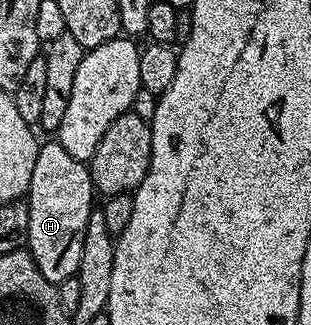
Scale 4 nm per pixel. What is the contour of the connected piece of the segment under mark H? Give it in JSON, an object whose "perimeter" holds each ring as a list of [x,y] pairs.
{"perimeter":[[[56,139],[39,144],[36,167],[32,167],[32,179],[28,194],[29,249],[40,275],[53,285],[75,276],[80,267],[80,251],[84,251],[84,231],[95,208],[96,190],[92,183],[90,166],[80,159],[72,159],[68,151]]]}

